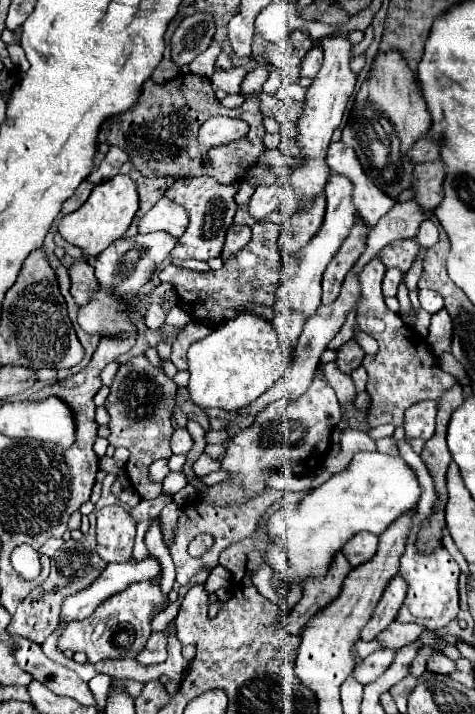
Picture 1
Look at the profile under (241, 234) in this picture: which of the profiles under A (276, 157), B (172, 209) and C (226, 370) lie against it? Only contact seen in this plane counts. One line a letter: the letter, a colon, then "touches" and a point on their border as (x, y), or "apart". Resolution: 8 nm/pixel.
A: apart
B: apart
C: apart

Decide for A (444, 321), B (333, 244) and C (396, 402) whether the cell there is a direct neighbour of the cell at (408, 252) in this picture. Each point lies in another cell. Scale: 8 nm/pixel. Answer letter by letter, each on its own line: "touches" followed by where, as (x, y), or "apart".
A: apart
B: apart
C: touches (381, 261)

